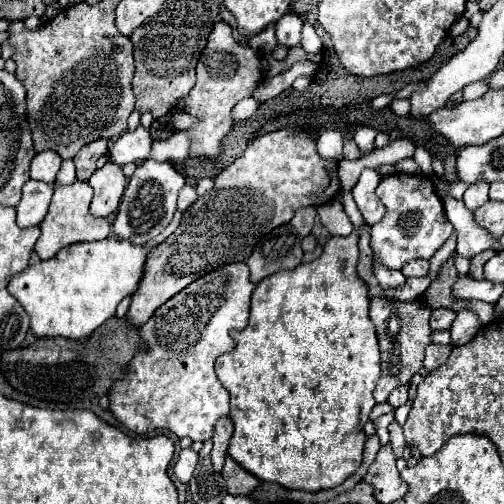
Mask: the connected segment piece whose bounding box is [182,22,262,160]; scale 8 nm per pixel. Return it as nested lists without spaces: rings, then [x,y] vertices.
[[[218,22],[214,26],[208,44],[200,56],[200,62],[196,66],[196,84],[188,92],[188,96],[182,98],[184,112],[198,120],[194,126],[186,130],[190,134],[190,158],[222,160],[224,150],[222,144],[234,124],[232,108],[242,98],[252,96],[258,84],[262,82],[260,60],[262,54],[258,50],[234,40],[232,28],[226,22]]]

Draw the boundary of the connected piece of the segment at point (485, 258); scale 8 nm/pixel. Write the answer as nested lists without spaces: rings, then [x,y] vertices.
[[[489,249],[476,255],[471,260],[471,266],[469,271],[470,276],[475,280],[483,280],[484,275],[481,274],[483,274],[484,266],[495,254],[496,252],[494,250]]]

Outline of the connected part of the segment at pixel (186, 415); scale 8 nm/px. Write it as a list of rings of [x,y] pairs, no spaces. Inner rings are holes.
[[[236,262],[218,268],[212,274],[206,274],[204,278],[198,278],[196,282],[192,282],[192,286],[188,286],[188,290],[182,290],[180,294],[176,294],[176,298],[164,302],[164,306],[160,306],[156,314],[152,314],[152,318],[140,328],[140,336],[146,342],[146,350],[138,352],[132,358],[124,378],[116,382],[110,390],[110,412],[128,430],[136,434],[170,430],[178,438],[190,436],[194,442],[210,440],[214,434],[216,420],[230,412],[230,394],[216,378],[214,362],[220,354],[234,350],[236,342],[232,338],[232,332],[240,332],[246,328],[252,290],[254,284],[250,282],[248,266],[244,262]]]

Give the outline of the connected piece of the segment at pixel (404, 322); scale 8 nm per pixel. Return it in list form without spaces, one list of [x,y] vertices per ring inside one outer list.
[[[372,298],[370,300],[370,318],[376,326],[380,352],[382,352],[382,376],[376,384],[374,398],[378,404],[388,400],[388,394],[402,384],[410,384],[410,378],[422,368],[424,350],[432,342],[430,334],[430,308],[424,306],[424,300],[412,302],[398,302],[392,298]]]

